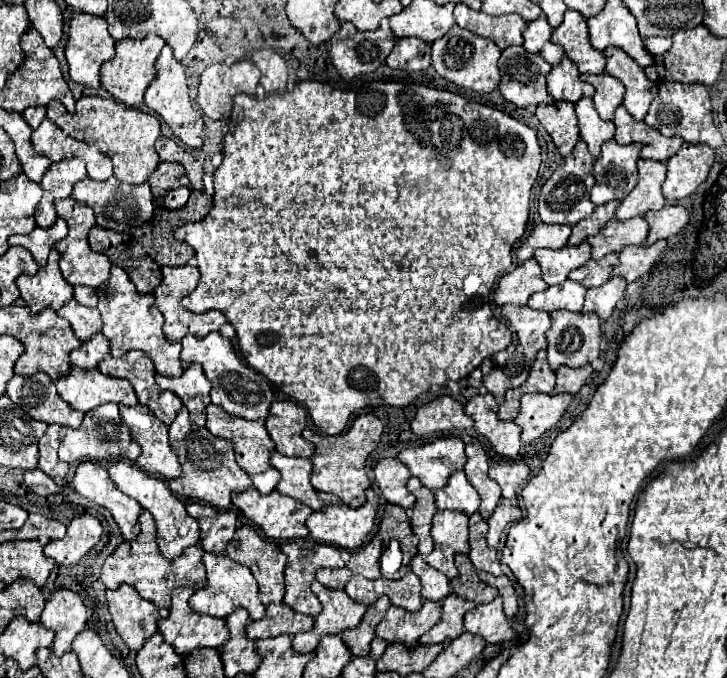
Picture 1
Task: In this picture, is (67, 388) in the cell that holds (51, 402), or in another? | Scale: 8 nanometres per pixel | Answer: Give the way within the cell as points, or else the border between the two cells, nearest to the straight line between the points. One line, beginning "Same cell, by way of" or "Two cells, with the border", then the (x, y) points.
Two cells, with the border (54, 381), (58, 394), (60, 394), (60, 396), (66, 402), (68, 402), (68, 404), (74, 410), (79, 410), (80, 412), (84, 413)

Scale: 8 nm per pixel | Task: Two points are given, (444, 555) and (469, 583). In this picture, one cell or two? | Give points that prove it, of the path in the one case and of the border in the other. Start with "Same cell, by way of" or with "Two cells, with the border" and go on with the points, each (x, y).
Two cells, with the border (451, 583), (454, 581), (455, 577), (457, 577), (457, 568), (454, 562), (454, 556), (457, 553), (468, 555)

